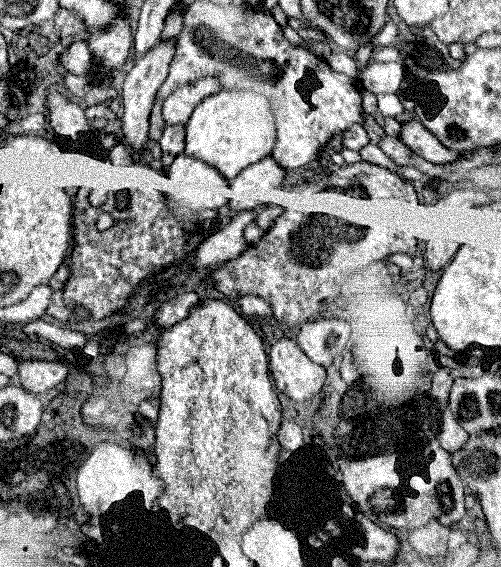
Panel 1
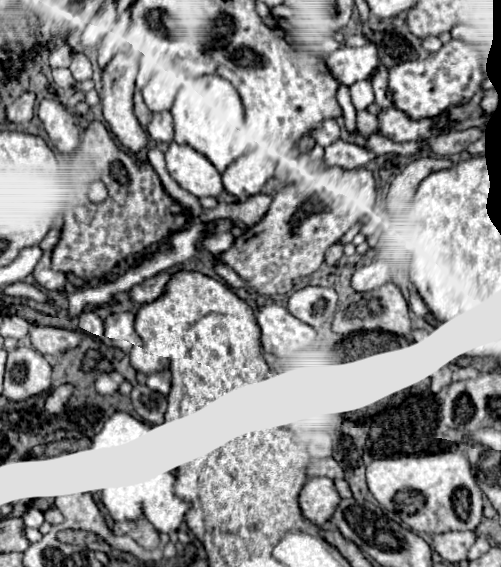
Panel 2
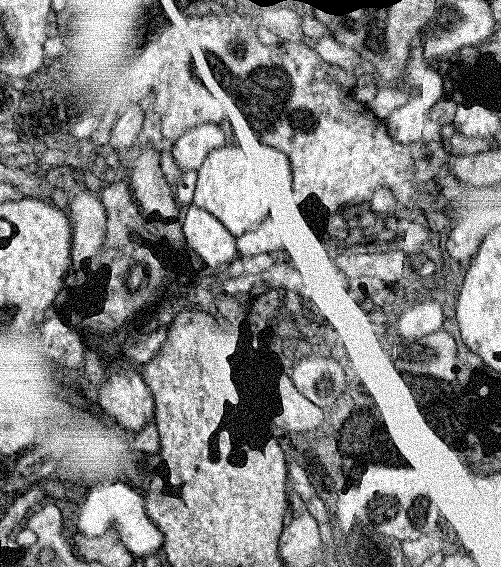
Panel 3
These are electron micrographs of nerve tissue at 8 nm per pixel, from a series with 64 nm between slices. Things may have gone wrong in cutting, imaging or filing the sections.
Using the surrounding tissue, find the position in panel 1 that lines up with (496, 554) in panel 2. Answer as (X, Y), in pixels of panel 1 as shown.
(475, 545)

